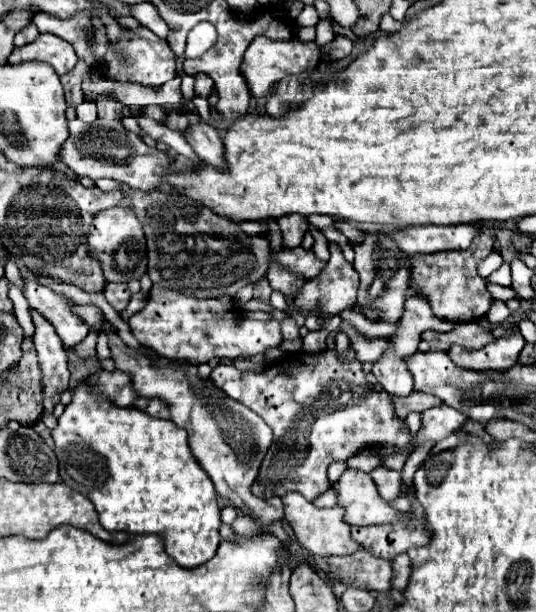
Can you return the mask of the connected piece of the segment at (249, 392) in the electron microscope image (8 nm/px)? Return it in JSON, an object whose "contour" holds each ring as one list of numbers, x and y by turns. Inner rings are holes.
{"contour":[[325,350,319,354,299,354,297,360,277,364,263,372,239,372,231,364,217,364,211,372,211,382,233,400,257,412,275,434,275,440,259,468,259,476,255,478,255,484,251,484,251,492,259,498,283,498,287,492,299,492,309,502,313,502,329,488,327,466,331,462,347,460,371,444,383,446,379,456,395,456,397,452,401,452,403,444,411,440,409,426,405,418,397,416,391,396,387,396,387,392,377,392,373,386,367,384,361,362,355,360,351,350,347,352,345,362,337,360,337,352]]}

